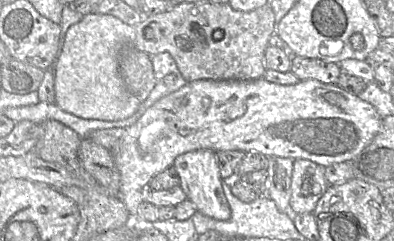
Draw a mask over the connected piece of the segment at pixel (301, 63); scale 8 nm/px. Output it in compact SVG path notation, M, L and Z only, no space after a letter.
M291 56L290 72L299 80L318 80L325 84L336 84L341 74L339 64L316 58Z

